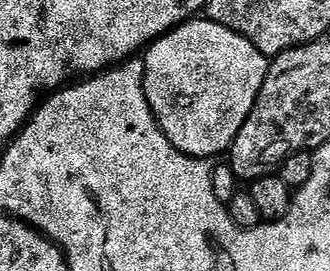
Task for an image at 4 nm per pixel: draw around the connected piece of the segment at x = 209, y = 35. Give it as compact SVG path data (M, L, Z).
M193 18L151 41L142 59L144 93L150 102L156 125L180 152L201 158L213 158L212 156L220 156L223 152L225 155L231 149L250 110L254 110L254 102L262 90L262 82L266 82L270 63L269 57L262 55L242 34L207 18Z

